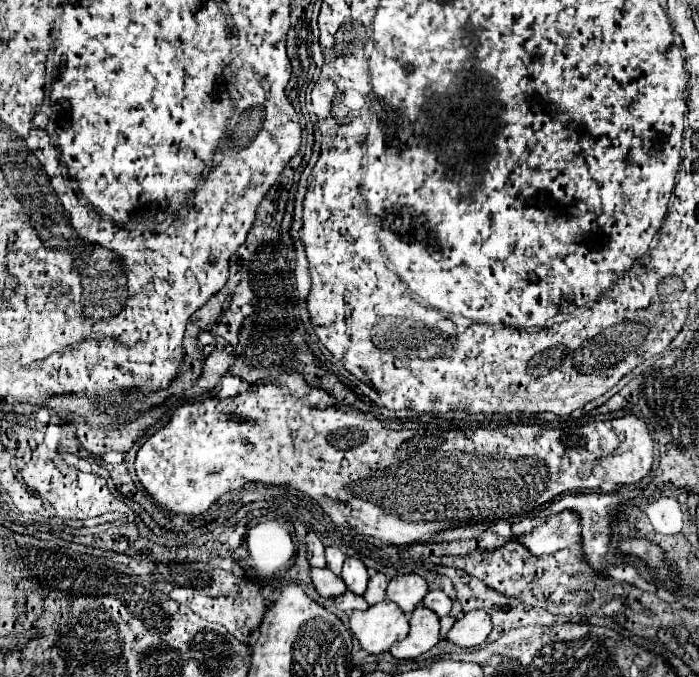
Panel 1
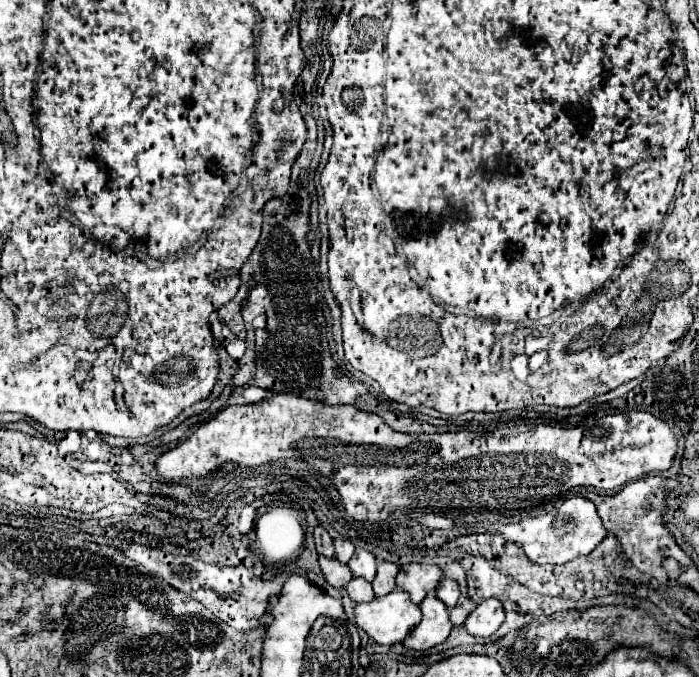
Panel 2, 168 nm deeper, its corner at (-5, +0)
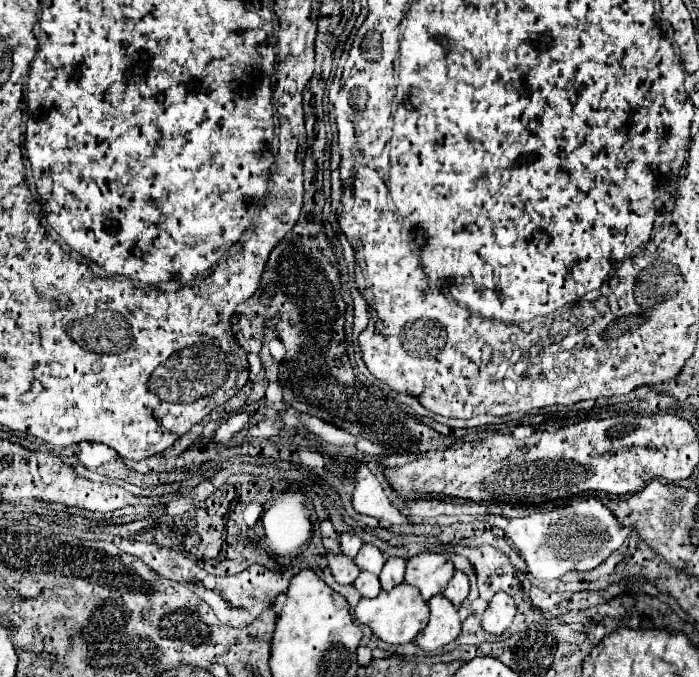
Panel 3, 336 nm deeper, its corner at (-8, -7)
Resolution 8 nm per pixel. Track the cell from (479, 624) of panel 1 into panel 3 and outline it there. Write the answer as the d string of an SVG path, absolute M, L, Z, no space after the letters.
M497 592L483 614L483 628L491 634L503 634L517 614L517 606L511 596Z

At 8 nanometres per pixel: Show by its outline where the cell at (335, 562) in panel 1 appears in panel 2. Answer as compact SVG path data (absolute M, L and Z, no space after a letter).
M334 539L334 547L336 547L336 559L348 563L354 553L354 545L348 539Z

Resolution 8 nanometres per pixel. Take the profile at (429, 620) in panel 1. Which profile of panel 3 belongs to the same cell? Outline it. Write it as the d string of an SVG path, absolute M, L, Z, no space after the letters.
M443 594L433 596L429 600L431 606L431 620L415 638L415 644L423 650L437 650L449 642L453 642L461 632L461 620L457 614L457 608L449 604L449 600Z

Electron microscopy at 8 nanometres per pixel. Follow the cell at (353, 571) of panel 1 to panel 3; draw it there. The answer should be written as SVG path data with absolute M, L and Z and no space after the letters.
M363 544L359 554L355 556L355 562L361 570L367 570L367 572L373 572L373 574L381 574L381 568L385 564L385 558L381 554L381 550L373 544Z

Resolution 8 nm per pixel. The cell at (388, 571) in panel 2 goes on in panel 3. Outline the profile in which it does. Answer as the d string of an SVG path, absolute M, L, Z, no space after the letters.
M391 556L385 562L385 566L383 566L381 574L379 574L379 580L381 580L383 590L391 590L391 588L395 588L397 584L403 582L405 564L407 564L407 560L405 558L397 558L397 556Z

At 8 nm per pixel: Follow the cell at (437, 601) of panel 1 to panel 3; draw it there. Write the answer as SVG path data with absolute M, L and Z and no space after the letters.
M457 570L455 576L451 578L451 582L447 584L447 588L445 588L443 594L445 594L455 606L459 606L459 604L467 598L467 594L469 594L469 578L467 578L467 574L463 574L461 570Z

